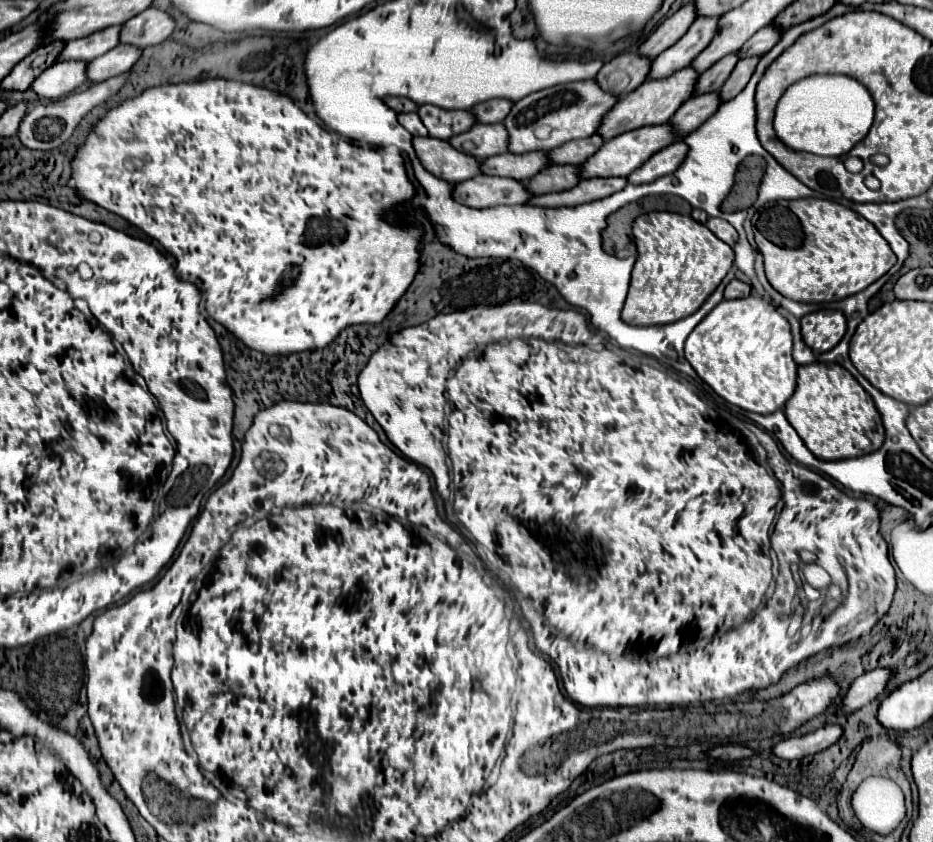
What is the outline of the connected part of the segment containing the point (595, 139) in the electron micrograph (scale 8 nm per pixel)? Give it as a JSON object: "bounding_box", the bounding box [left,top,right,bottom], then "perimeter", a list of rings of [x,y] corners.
{"bounding_box":[549,134,605,164],"perimeter":[[[593,134],[591,138],[573,140],[573,142],[567,142],[567,144],[559,146],[557,150],[551,150],[549,160],[551,160],[551,164],[583,164],[603,144],[605,144],[605,138],[601,134]]]}

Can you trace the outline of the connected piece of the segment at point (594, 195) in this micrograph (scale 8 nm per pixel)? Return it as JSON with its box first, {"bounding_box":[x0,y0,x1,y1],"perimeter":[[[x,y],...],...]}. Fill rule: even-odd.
{"bounding_box":[529,178,627,208],"perimeter":[[[585,178],[581,180],[573,190],[557,192],[557,194],[543,194],[529,200],[529,204],[539,204],[545,208],[555,206],[577,206],[583,202],[599,200],[605,196],[615,194],[617,190],[623,190],[627,184],[627,178]]]}

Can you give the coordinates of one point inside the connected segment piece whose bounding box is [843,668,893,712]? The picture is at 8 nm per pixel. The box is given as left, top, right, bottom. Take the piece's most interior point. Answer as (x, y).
(867, 687)

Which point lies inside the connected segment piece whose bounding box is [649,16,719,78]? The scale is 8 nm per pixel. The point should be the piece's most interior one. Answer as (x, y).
(702, 31)

